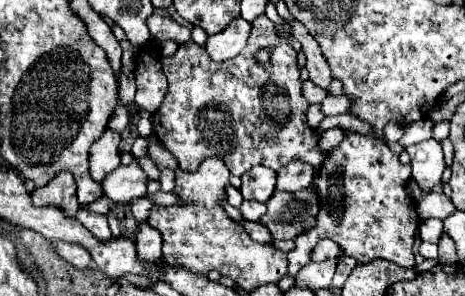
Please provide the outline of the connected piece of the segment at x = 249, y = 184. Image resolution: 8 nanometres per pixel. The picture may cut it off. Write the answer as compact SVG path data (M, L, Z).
M264 165L250 169L250 173L242 175L240 191L244 199L256 199L260 203L266 203L276 191L276 171L266 169Z

